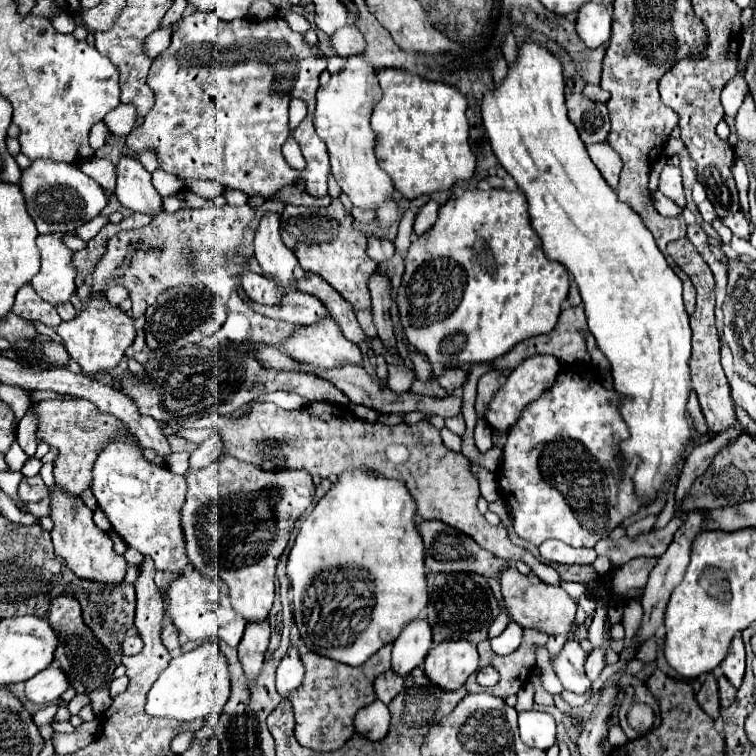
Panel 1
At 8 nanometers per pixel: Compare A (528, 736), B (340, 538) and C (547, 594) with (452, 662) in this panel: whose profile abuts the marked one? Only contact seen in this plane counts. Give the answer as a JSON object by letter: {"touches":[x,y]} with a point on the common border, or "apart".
{"A":"apart","B":{"touches":[426,656]},"C":"apart"}

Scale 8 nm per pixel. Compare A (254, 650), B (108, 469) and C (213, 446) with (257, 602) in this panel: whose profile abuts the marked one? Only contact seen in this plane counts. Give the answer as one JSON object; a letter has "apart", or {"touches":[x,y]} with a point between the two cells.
{"A":{"touches":[257,621]},"B":{"touches":[181,522]},"C":{"touches":[206,465]}}

